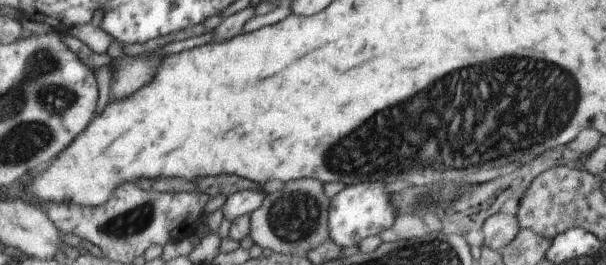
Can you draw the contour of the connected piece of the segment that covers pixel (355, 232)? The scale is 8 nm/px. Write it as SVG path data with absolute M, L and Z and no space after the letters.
M357 182L345 185L342 190L330 198L327 232L329 240L337 246L345 248L345 246L358 245L368 236L377 236L383 230L387 230L393 224L397 210L393 212L389 206L389 198L391 192L383 192L381 188L385 188L385 182Z

